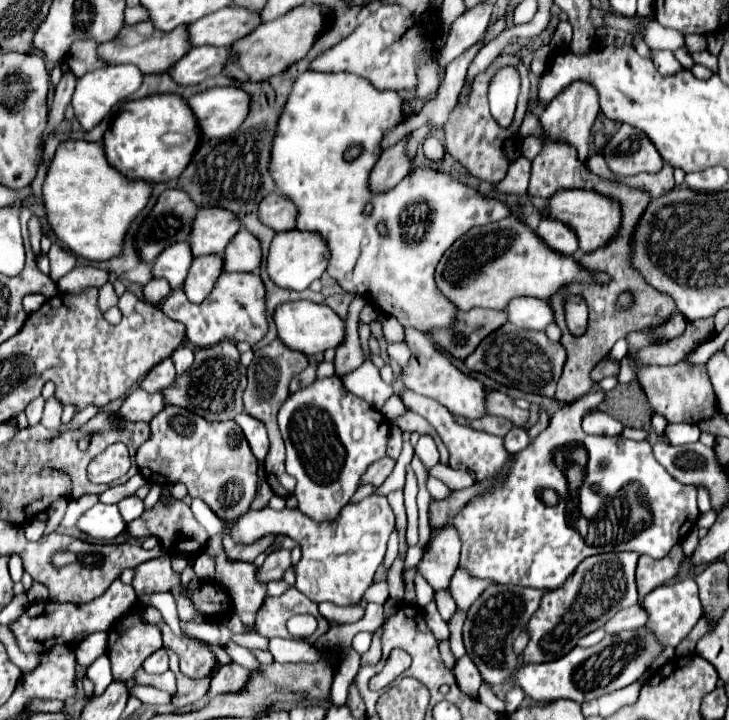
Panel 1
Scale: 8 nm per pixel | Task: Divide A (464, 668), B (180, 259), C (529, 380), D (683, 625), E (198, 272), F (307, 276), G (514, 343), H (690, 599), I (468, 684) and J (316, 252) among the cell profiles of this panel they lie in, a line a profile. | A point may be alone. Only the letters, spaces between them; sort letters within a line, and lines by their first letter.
A I
B
C G
D H
E
F J

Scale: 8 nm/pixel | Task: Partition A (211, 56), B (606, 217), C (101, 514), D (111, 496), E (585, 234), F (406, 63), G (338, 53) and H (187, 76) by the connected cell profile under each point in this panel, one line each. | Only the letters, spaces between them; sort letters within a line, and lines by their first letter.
A H
B E
C
D
F G

